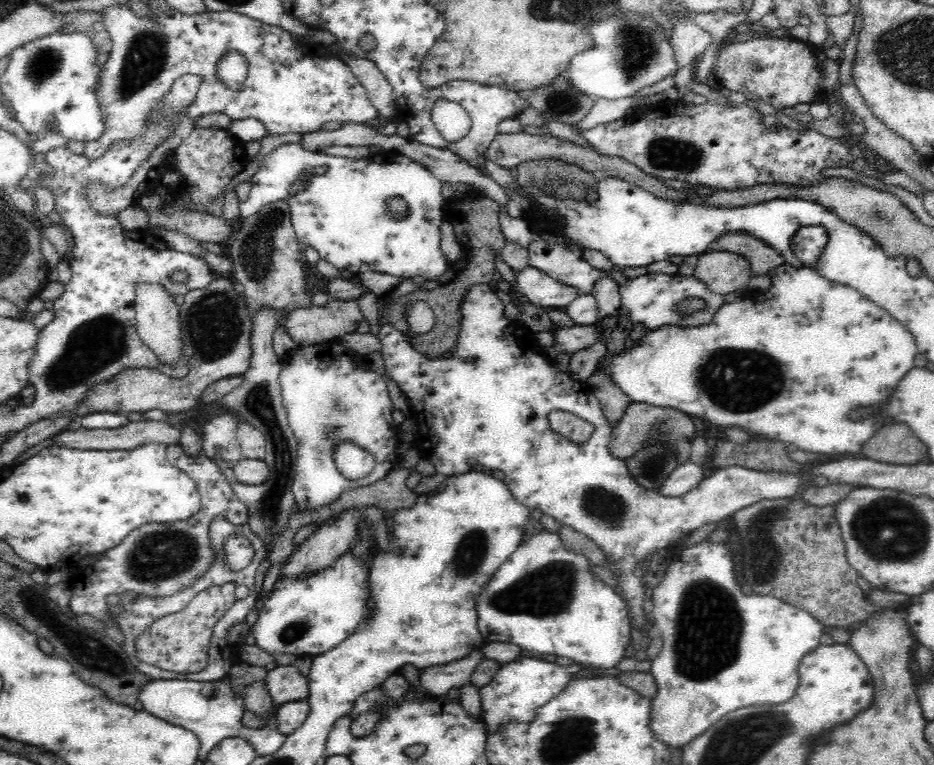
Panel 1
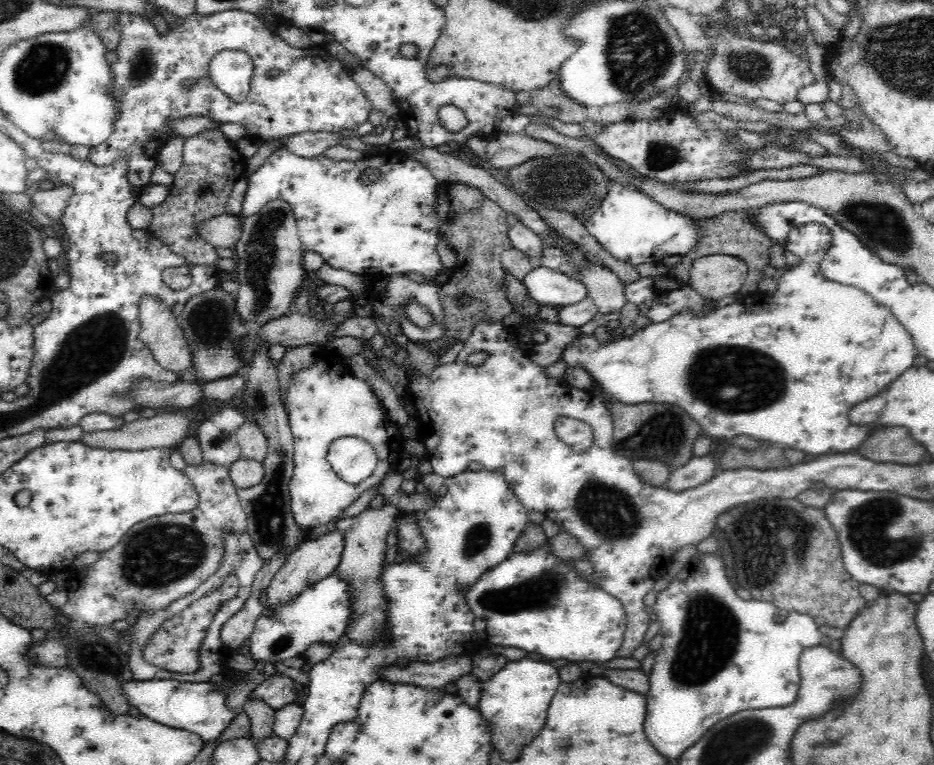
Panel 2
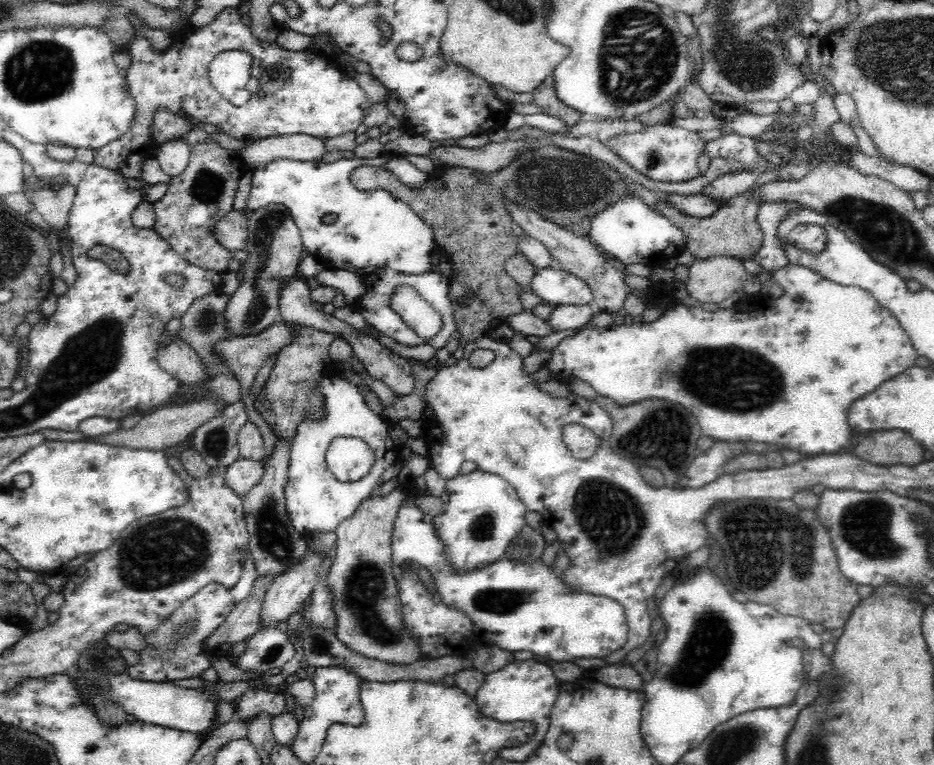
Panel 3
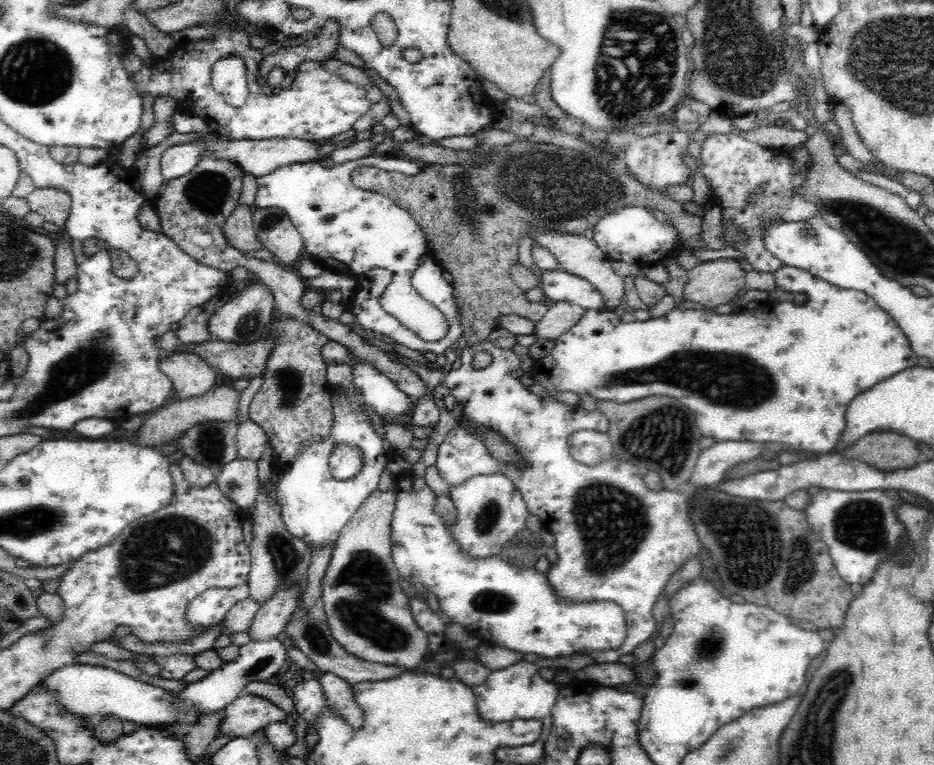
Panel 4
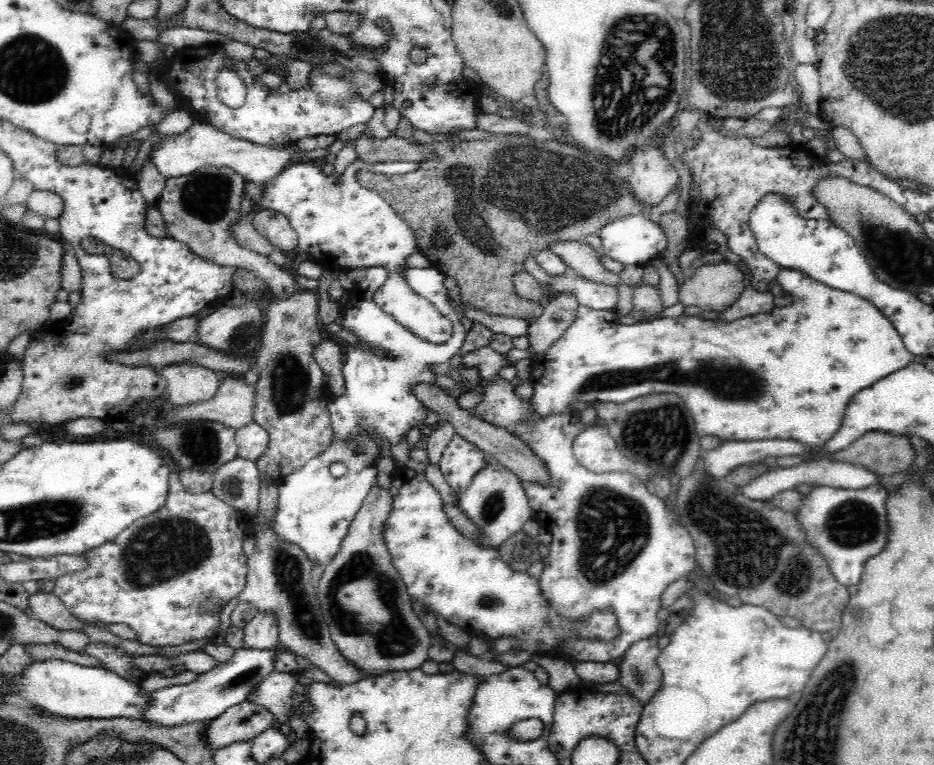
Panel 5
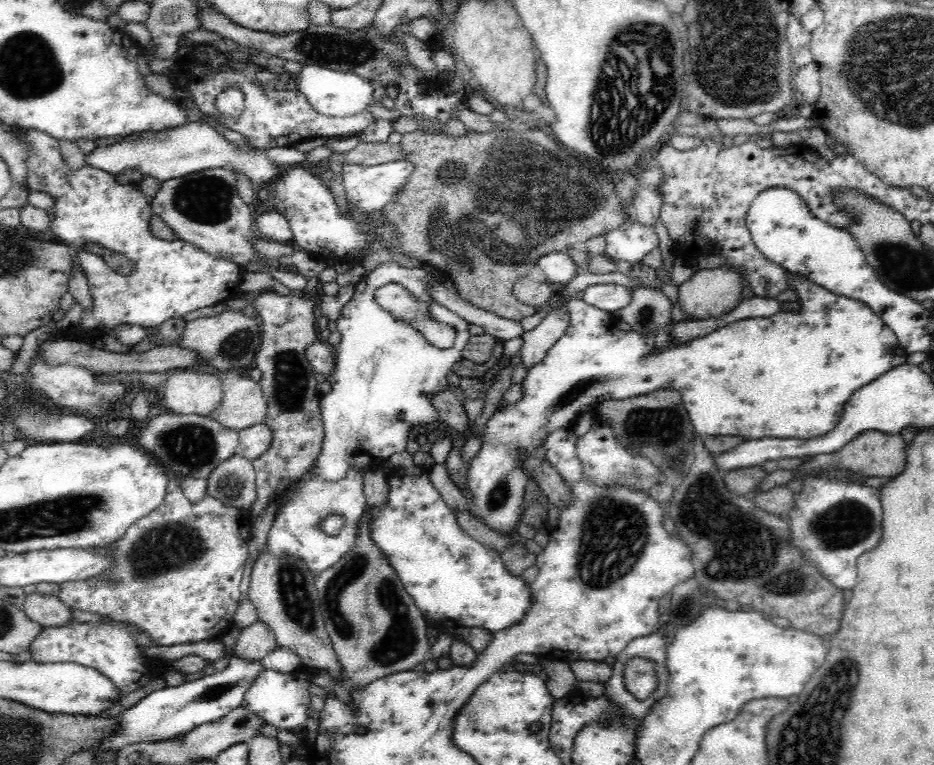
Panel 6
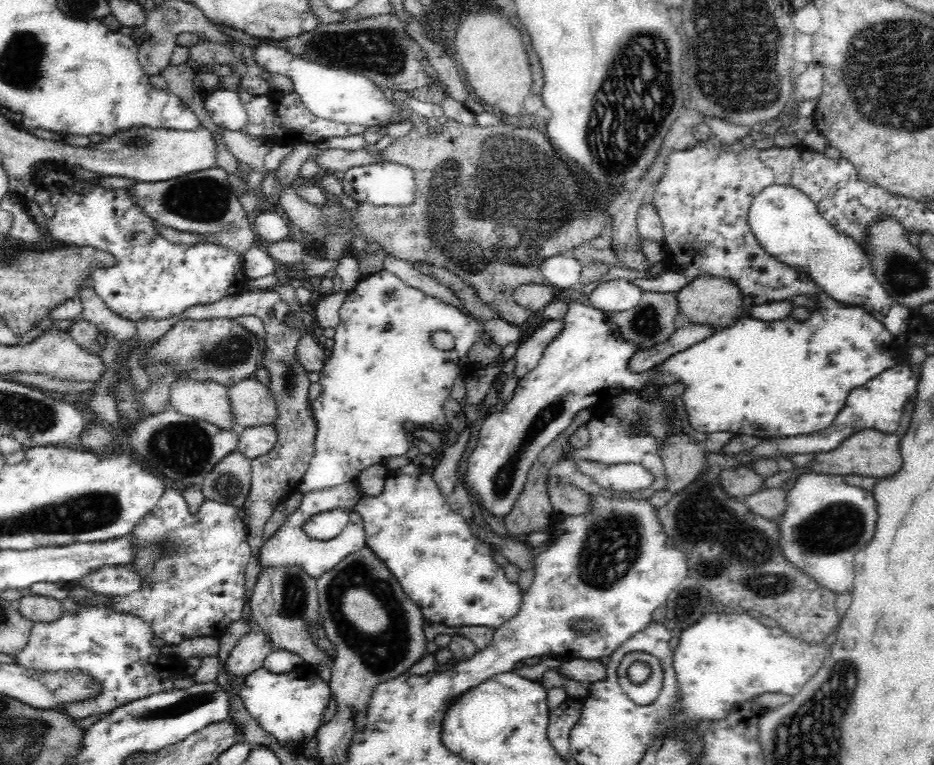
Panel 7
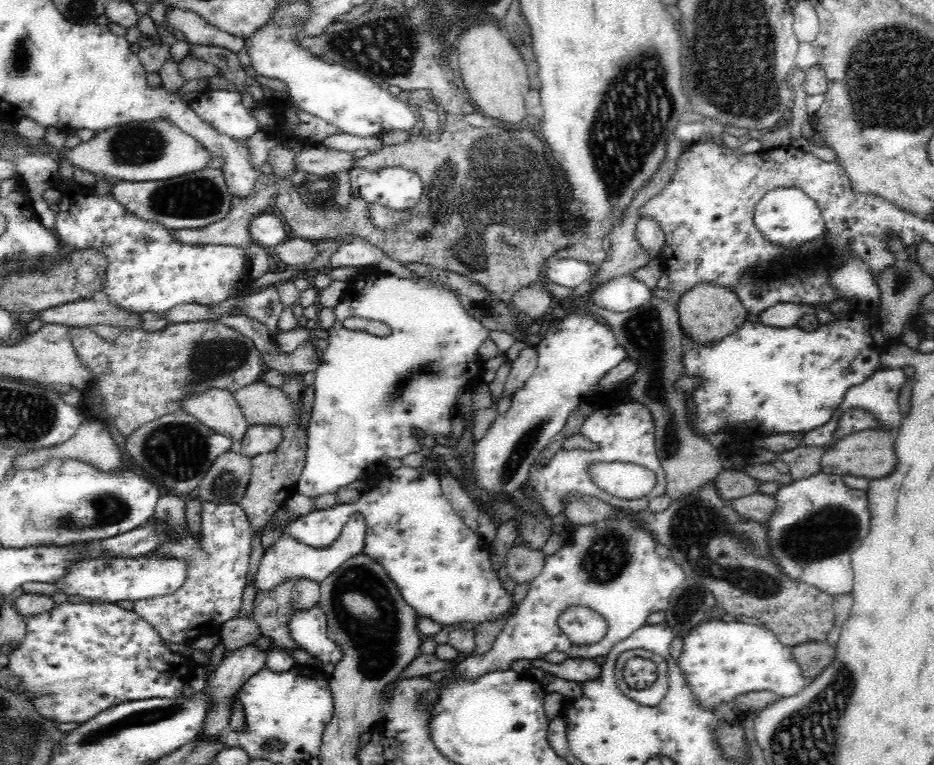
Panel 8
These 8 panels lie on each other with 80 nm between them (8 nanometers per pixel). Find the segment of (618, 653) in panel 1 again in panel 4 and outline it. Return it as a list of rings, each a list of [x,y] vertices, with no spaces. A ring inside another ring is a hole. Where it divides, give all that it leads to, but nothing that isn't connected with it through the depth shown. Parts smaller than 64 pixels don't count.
[[[411,470],[398,475],[396,479],[398,482],[398,487],[393,491],[395,493],[395,506],[392,513],[392,518],[390,522],[390,540],[391,544],[391,555],[393,563],[399,572],[400,578],[403,582],[412,585],[412,588],[420,593],[424,593],[424,596],[428,594],[434,594],[440,603],[440,609],[444,612],[444,615],[448,615],[451,618],[451,622],[460,624],[464,626],[470,635],[478,638],[481,641],[490,642],[496,644],[503,649],[508,649],[524,654],[536,654],[541,658],[546,659],[556,659],[559,657],[569,657],[582,651],[583,649],[588,649],[588,651],[612,651],[617,650],[622,643],[624,643],[627,629],[626,622],[624,618],[625,612],[622,611],[622,607],[612,601],[586,601],[585,603],[572,603],[571,601],[560,599],[556,596],[555,592],[551,590],[551,584],[548,584],[547,576],[545,573],[540,573],[536,569],[522,570],[518,567],[513,567],[506,561],[503,561],[498,555],[492,556],[482,556],[482,558],[477,558],[477,556],[464,555],[464,552],[460,551],[459,545],[453,540],[453,536],[449,534],[449,528],[445,522],[434,512],[434,503],[436,496],[434,491],[428,486],[425,481],[425,477],[417,477]]]

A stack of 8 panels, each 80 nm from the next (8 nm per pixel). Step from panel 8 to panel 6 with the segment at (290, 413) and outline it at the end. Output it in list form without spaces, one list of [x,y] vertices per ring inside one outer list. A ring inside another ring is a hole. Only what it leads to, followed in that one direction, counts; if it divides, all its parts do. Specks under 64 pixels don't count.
[[[228,373],[222,384],[223,399],[211,414],[213,420],[235,431],[266,422],[267,402],[259,382]]]

